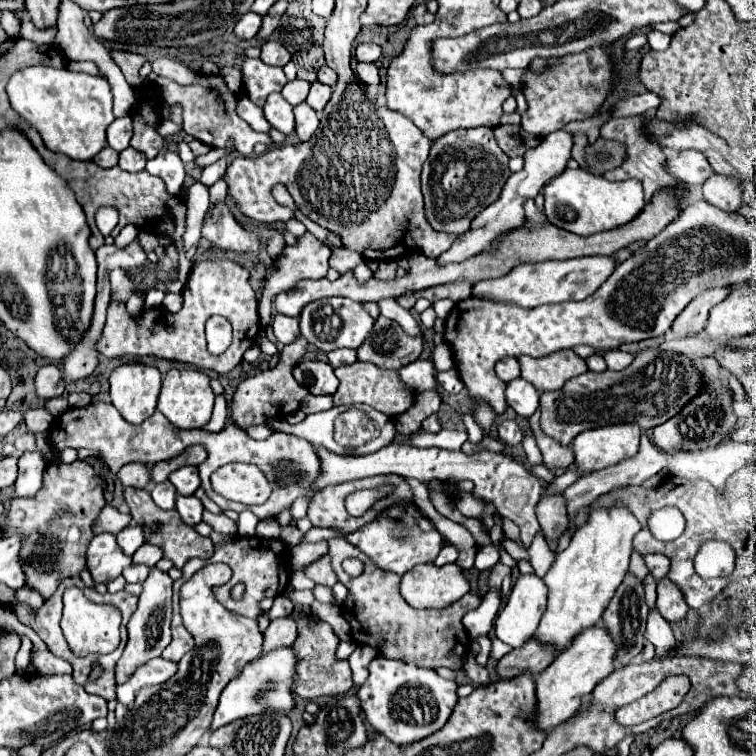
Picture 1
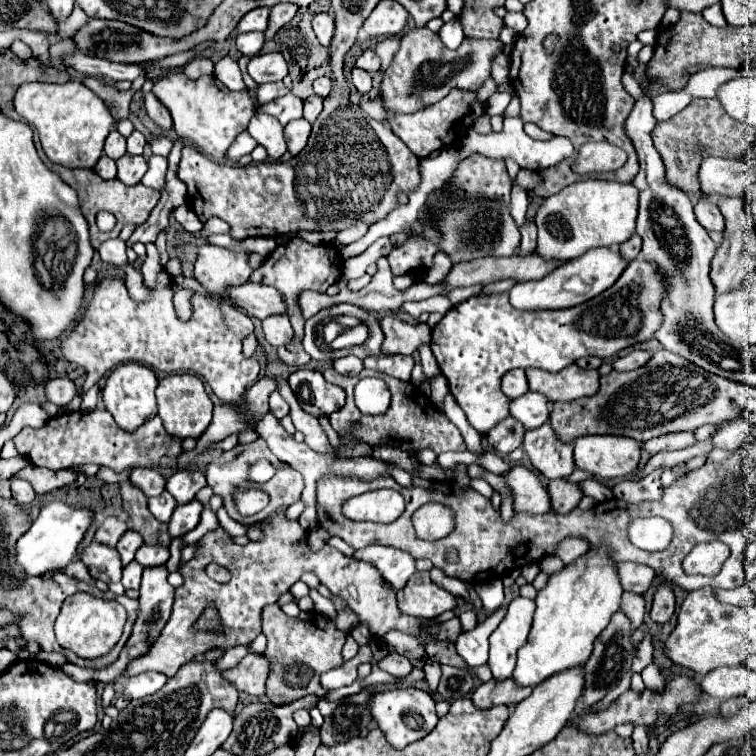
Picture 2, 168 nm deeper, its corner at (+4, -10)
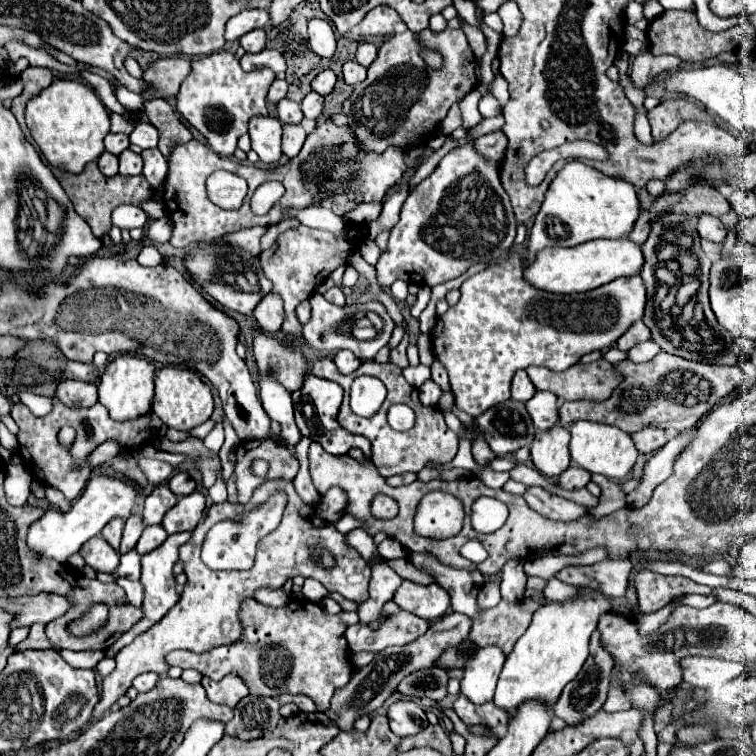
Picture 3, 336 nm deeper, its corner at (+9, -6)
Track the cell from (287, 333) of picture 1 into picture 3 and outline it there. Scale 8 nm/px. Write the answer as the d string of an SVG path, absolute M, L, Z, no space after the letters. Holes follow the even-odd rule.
M265 295L265 299L261 299L261 303L255 307L253 311L255 319L259 321L259 325L263 327L265 333L279 333L281 325L283 325L283 303L279 295Z

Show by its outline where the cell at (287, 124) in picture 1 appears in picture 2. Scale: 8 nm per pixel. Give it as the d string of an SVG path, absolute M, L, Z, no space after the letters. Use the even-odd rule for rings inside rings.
M258 113L252 117L248 125L248 133L256 139L258 145L262 145L272 161L278 161L286 153L286 141L284 141L284 127L278 123L278 119Z

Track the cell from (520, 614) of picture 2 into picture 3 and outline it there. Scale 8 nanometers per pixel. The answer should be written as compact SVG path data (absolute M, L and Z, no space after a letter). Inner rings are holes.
M487 645L477 649L465 663L461 693L467 695L473 703L491 701L503 663L505 663L505 653L501 647Z

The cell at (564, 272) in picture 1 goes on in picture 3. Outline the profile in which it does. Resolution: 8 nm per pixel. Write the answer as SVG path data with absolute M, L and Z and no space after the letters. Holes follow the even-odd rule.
M627 237L621 239L599 239L599 241L589 241L581 243L577 247L553 247L549 251L541 251L537 255L537 261L529 267L525 267L523 277L529 285L547 291L547 293L557 293L557 295L569 295L569 293L585 293L591 289L597 289L617 277L629 277L637 275L643 265L643 255L641 247L629 241Z

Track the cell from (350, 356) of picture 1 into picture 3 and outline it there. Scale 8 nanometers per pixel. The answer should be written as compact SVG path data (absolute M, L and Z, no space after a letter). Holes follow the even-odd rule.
M339 351L333 361L341 373L353 373L361 365L361 361L351 351Z

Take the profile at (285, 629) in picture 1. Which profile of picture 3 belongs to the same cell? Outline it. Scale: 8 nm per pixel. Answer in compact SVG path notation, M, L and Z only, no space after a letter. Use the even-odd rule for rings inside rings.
M233 673L225 675L221 681L213 681L209 677L203 677L201 683L207 691L207 697L213 703L229 703L229 707L235 707L245 695L249 695L245 681Z

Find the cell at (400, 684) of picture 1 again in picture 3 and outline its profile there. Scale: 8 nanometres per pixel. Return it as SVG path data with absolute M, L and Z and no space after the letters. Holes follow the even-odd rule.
M401 699L401 701L395 701L393 705L389 705L387 717L389 717L391 731L399 737L417 735L421 729L425 729L429 725L425 711L413 699Z

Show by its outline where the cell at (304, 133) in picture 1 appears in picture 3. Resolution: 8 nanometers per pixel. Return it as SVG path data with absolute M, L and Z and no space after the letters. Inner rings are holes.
M285 123L283 125L283 141L281 141L281 147L283 147L283 153L287 157L295 157L301 147L303 147L303 141L305 141L307 133L303 129L301 123Z

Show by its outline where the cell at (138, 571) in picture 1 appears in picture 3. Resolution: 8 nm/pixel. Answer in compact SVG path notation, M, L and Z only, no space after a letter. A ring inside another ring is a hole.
M129 551L125 555L121 555L121 565L117 569L119 577L127 577L131 581L137 581L139 575L141 575L141 563L139 563L139 555L137 551Z

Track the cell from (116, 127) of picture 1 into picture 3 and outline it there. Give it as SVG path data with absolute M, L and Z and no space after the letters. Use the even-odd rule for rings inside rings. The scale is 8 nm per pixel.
M109 133L105 137L105 149L113 155L119 155L121 151L125 151L129 147L129 137L123 133Z

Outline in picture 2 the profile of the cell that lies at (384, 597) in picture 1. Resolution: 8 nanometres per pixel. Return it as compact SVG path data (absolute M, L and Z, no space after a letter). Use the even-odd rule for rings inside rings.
M286 509L276 511L268 519L260 523L262 539L248 543L248 545L236 545L222 527L218 531L206 533L198 541L196 555L180 567L180 573L184 577L184 585L176 589L174 609L170 615L170 621L162 629L160 637L152 643L152 649L130 661L126 671L122 673L124 679L144 673L144 671L158 671L168 677L172 677L184 663L188 663L194 655L206 653L210 649L230 649L236 645L252 643L260 635L260 621L262 621L262 607L276 603L282 593L290 591L290 587L300 579L302 573L312 571L320 579L322 585L326 585L336 597L342 597L348 601L350 609L356 611L360 621L370 625L370 633L374 639L384 639L384 635L390 629L398 629L404 633L412 633L422 639L422 643L430 641L432 637L424 631L420 631L420 623L424 619L404 615L396 607L396 591L388 587L382 581L382 575L376 567L372 567L366 561L358 561L354 557L342 555L338 549L324 545L320 551L312 551L308 547L308 533L304 531L300 535L300 523L296 519L286 517ZM218 563L230 571L228 583L218 583L206 575L206 565ZM208 605L214 605L220 617L220 625L214 629L198 629L196 621L202 617L204 609Z

